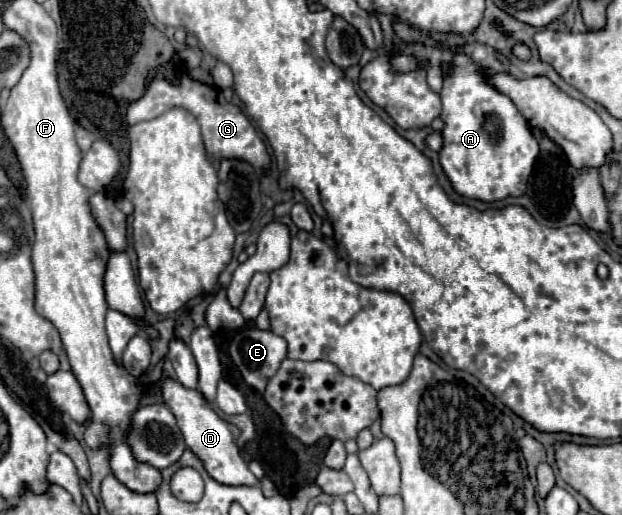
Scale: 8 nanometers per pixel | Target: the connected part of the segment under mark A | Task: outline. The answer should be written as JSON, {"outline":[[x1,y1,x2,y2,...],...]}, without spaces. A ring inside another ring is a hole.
{"outline":[[453,53,449,59,449,73,439,93,443,101,441,119,445,123,445,145,439,153,439,161,459,195,481,201,523,195,527,177,539,155,539,143,527,119,505,93,491,85,489,75,491,71,487,67,473,63,465,53]]}

